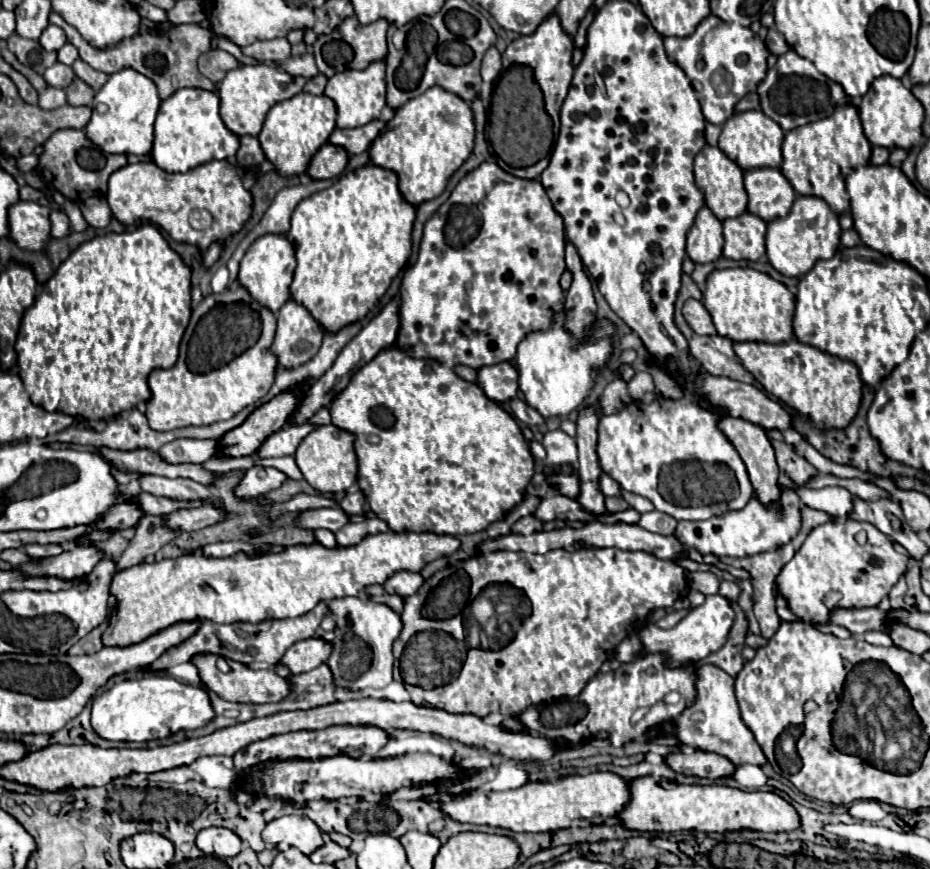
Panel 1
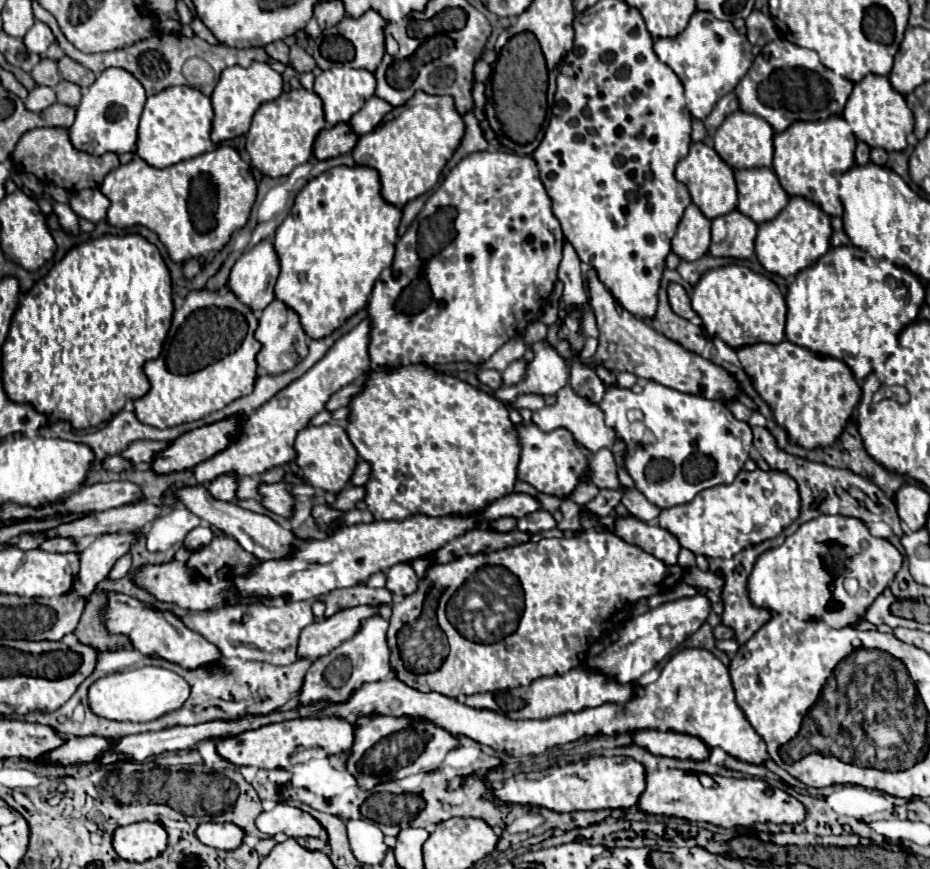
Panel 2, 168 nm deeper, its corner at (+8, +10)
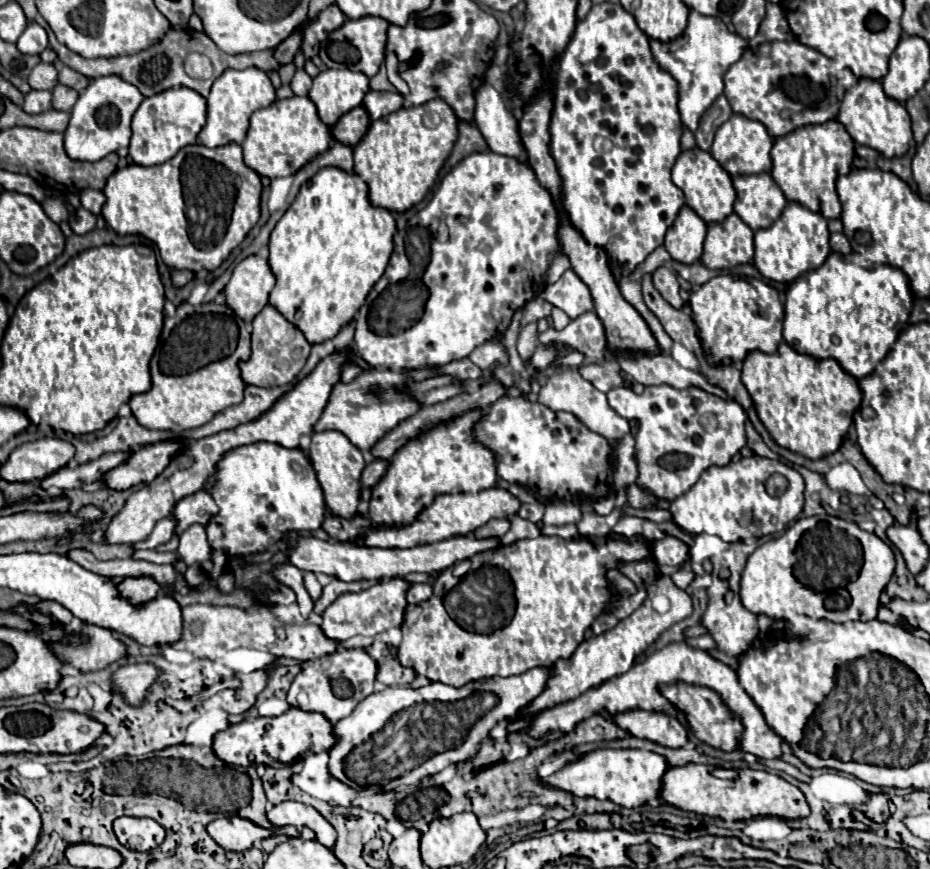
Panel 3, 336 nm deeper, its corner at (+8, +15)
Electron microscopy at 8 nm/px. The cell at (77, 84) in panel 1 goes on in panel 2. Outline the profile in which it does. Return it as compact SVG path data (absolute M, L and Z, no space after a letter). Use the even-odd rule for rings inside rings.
M60 81L56 87L54 87L56 95L58 95L58 103L62 105L68 105L68 107L78 107L80 103L80 97L82 97L82 91L78 85L72 85L70 81Z

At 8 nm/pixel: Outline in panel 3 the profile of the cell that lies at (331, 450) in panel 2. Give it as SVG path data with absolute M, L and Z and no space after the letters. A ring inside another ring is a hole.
M336 430L314 432L312 444L310 444L310 462L312 462L312 468L316 470L316 476L322 486L324 500L330 512L336 516L352 518L356 514L356 506L360 500L360 472L366 466L366 460L360 448L356 448L342 432L336 432Z

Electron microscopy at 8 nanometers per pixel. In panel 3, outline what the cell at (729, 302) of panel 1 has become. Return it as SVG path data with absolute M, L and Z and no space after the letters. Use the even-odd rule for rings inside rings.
M720 274L720 276L714 276L712 280L708 280L706 284L698 286L690 294L688 302L692 306L694 322L700 330L704 352L712 364L718 364L722 360L744 360L746 352L750 352L750 350L760 350L760 352L772 354L772 352L776 352L778 344L783 342L784 306L778 298L776 288L772 288L770 284L766 284L762 280L742 278L736 274Z

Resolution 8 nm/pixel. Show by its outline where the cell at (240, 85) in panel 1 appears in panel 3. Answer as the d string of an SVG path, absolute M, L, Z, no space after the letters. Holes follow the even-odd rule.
M244 68L244 70L226 70L222 76L218 76L212 84L210 96L208 96L208 122L200 132L200 140L208 148L224 146L228 142L242 144L250 114L258 108L266 108L276 100L276 90L268 78L268 74L260 68Z

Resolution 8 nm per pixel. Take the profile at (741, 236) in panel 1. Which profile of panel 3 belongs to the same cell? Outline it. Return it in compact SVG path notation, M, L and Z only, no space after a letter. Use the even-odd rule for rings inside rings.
M730 214L722 222L710 222L704 240L702 264L712 270L746 264L754 258L754 230L744 224L738 214Z

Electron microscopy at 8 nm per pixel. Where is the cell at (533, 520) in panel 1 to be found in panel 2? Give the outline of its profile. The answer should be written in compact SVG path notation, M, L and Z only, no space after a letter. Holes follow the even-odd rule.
M502 517L502 519L498 519L498 521L492 521L492 523L490 523L490 529L500 531L500 533L514 531L514 529L516 529L516 519L512 519L512 517Z

